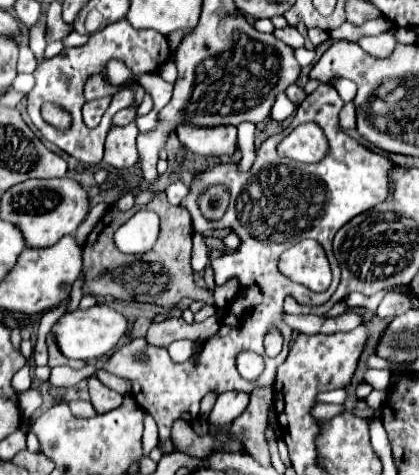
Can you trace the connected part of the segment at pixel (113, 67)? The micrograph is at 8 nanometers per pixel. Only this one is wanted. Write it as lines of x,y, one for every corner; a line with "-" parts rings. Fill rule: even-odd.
111,59
107,64
107,75
111,85
120,85
132,76
131,70
120,59

